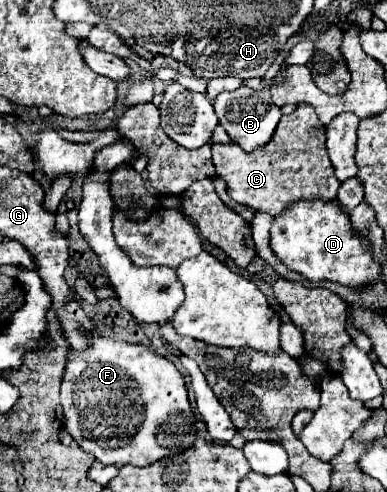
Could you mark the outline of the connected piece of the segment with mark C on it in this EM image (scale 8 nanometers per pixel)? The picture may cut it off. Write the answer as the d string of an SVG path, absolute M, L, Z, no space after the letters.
M299 104L293 114L283 116L273 140L257 152L247 154L237 144L213 144L211 152L217 176L227 182L229 196L257 212L277 216L299 198L337 198L341 182L335 178L325 150L325 126L309 104Z

